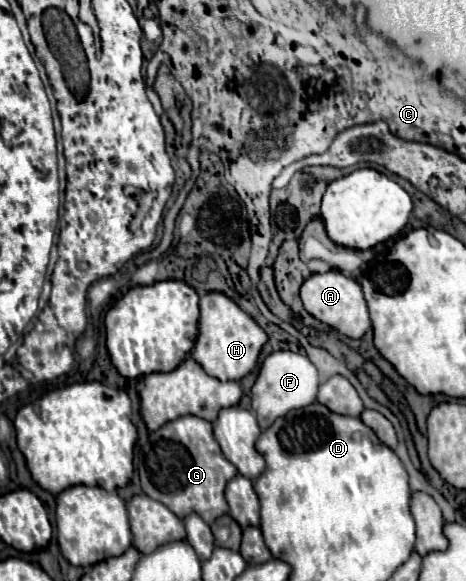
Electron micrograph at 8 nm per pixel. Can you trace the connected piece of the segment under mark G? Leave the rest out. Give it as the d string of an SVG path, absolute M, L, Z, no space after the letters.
M178 417L176 421L168 421L168 425L162 425L148 435L148 447L140 449L138 453L142 491L148 497L156 497L156 501L164 501L164 505L168 505L168 509L172 509L172 513L176 513L180 519L184 519L188 513L198 513L206 523L212 523L220 515L226 515L228 503L224 499L224 487L236 473L236 467L224 459L220 445L212 435L212 423L200 417Z

